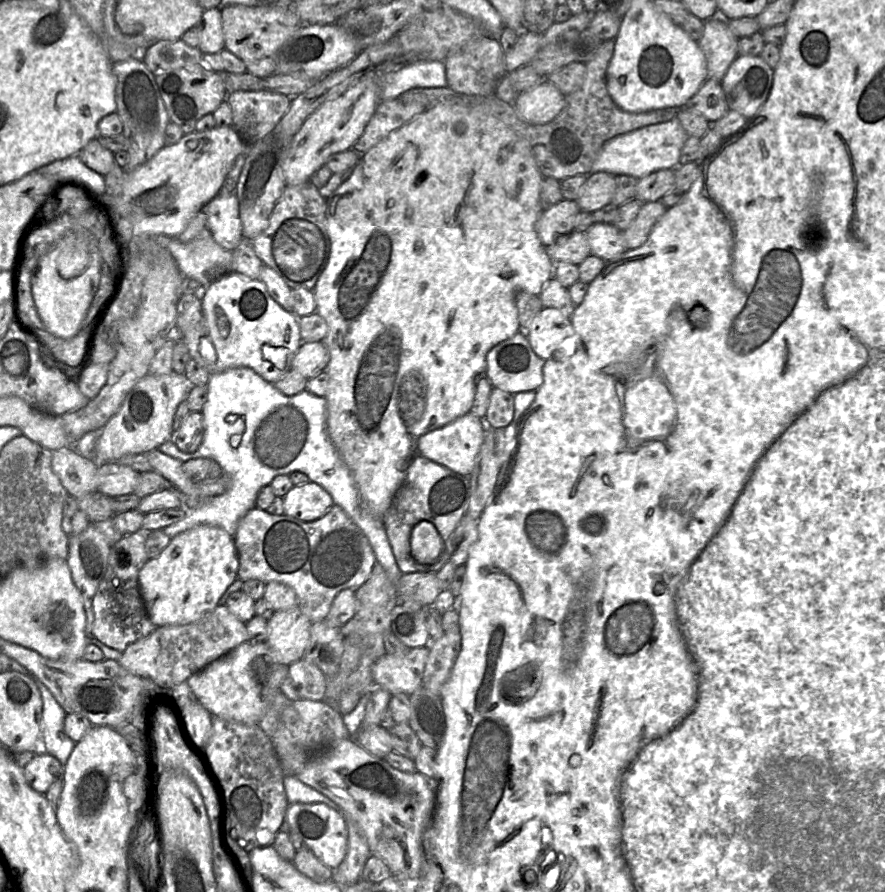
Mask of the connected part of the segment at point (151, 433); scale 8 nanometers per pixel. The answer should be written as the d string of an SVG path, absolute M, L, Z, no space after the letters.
M147 374L126 395L117 413L103 428L94 450L97 463L117 462L126 455L148 453L173 440L173 421L178 405L187 400L192 385L185 374Z

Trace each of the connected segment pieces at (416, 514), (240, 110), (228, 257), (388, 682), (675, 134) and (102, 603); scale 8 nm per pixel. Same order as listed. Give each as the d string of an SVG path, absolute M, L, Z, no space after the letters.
M417 455L411 461L404 482L395 493L389 509L383 516L383 523L392 552L403 574L414 572L436 573L448 562L449 553L446 548L435 563L421 564L417 562L411 554L411 531L421 521L431 522L435 525L446 547L447 540L467 510L469 497L469 476L456 473L420 455Z
M266 90L235 91L226 101L233 113L233 127L249 144L270 134L291 105L291 97Z
M207 228L187 243L172 238L167 242L167 249L184 278L196 280L205 287L232 272L232 251L218 245Z
M428 646L412 648L403 656L386 653L373 665L374 685L387 690L390 694L399 692L412 694L423 686L428 655Z
M676 117L667 122L648 125L616 136L604 144L590 173L607 172L641 179L658 170L674 169L680 164L681 150L688 137Z
M141 528L111 545L107 569L93 599L95 620L92 635L122 653L130 644L157 628L147 614L138 582L139 572L149 560L145 544L151 531Z

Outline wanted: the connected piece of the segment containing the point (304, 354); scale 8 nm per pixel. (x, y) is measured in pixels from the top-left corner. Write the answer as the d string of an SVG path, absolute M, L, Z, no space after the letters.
M322 341L302 342L292 360L291 370L295 370L306 379L310 379L323 372L328 362L329 352Z

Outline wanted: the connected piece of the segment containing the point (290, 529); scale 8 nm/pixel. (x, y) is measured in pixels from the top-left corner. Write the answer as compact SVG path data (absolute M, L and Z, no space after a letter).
M333 505L321 518L305 522L286 514L273 515L255 507L239 521L234 536L239 558L238 578L243 582L257 579L290 586L297 594L298 607L312 623L324 621L336 595L344 589L357 590L368 579L377 563L369 539L362 529L338 505Z

